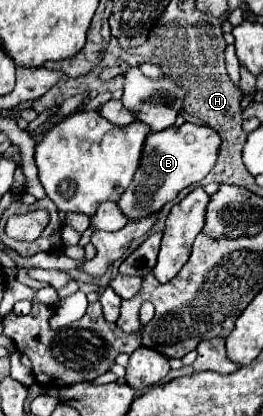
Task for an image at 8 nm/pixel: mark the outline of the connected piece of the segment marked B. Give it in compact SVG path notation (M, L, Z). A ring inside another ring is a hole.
M184 122L178 128L170 126L166 130L152 132L144 140L140 168L136 170L132 184L122 192L118 208L128 218L128 222L136 222L160 212L164 204L172 202L190 184L198 184L212 170L218 148L220 136L216 136L216 132L204 124Z

